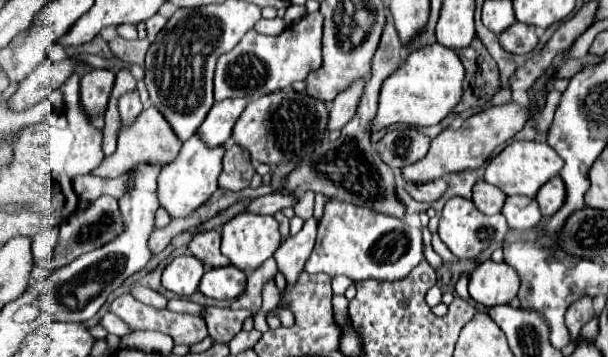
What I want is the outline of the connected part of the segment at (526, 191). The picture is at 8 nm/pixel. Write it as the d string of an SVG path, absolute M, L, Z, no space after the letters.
M512 142L496 158L490 160L490 164L486 166L484 180L492 186L498 186L506 196L522 194L534 198L540 186L544 186L550 178L558 176L562 166L562 158L558 158L546 142Z

